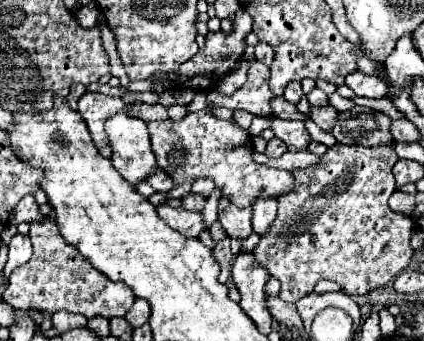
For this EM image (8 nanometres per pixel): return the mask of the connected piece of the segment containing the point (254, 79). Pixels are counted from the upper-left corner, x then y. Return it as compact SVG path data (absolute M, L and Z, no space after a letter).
M252 61L252 67L248 71L246 83L230 97L214 91L204 93L210 99L210 107L228 107L228 109L246 109L252 115L262 117L274 117L274 111L270 107L270 101L274 99L274 93L268 87L270 71L264 63Z

